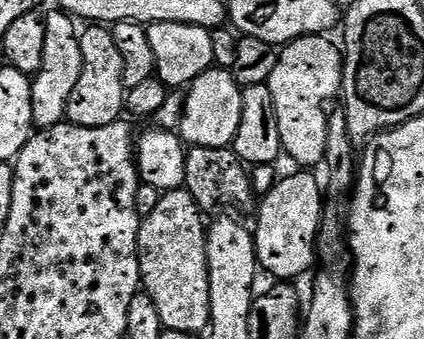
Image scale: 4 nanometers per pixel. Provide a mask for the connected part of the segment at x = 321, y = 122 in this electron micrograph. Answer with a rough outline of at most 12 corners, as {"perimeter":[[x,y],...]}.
{"perimeter":[[325,35],[280,48],[267,86],[281,150],[324,164],[343,51]]}

